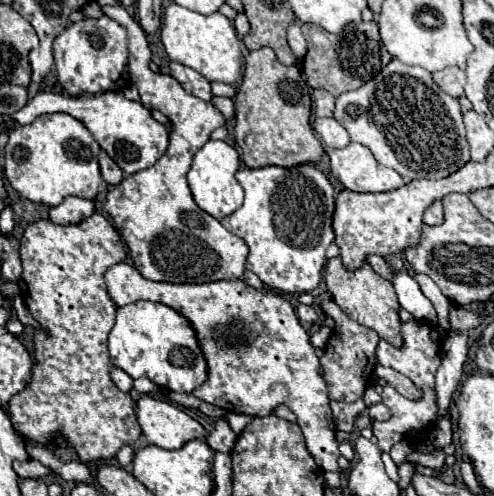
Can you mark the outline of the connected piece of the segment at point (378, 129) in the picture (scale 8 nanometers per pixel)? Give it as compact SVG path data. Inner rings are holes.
M392 60L386 68L382 68L376 78L362 84L358 90L348 90L340 94L336 98L334 118L348 130L354 142L370 148L374 158L382 166L394 168L404 178L444 178L470 160L458 100L442 92L434 84L432 74L420 66L408 66L400 60Z

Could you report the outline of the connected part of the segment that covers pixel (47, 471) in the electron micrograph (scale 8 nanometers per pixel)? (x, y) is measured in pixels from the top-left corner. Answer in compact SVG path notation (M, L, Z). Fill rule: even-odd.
M32 458L24 460L24 462L16 460L12 466L20 478L44 478L44 476L52 474L52 468L40 464L38 460L32 460Z

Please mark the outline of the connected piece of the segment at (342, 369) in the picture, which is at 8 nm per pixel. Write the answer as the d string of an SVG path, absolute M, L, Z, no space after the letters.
M324 300L322 310L324 310L324 314L332 316L336 322L334 332L324 348L324 356L320 358L320 364L324 368L324 380L328 386L328 394L334 400L356 402L358 398L364 396L368 380L376 368L376 362L378 362L376 360L376 344L378 344L380 336L372 328L366 328L366 326L354 322L352 318L348 318L334 300Z

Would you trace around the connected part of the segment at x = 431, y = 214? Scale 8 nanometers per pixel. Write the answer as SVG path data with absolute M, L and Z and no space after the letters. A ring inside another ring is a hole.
M438 200L438 202L434 202L434 204L430 204L430 206L426 208L426 212L424 212L424 222L426 222L428 226L438 226L442 220L444 220L444 210L442 210L442 202Z

